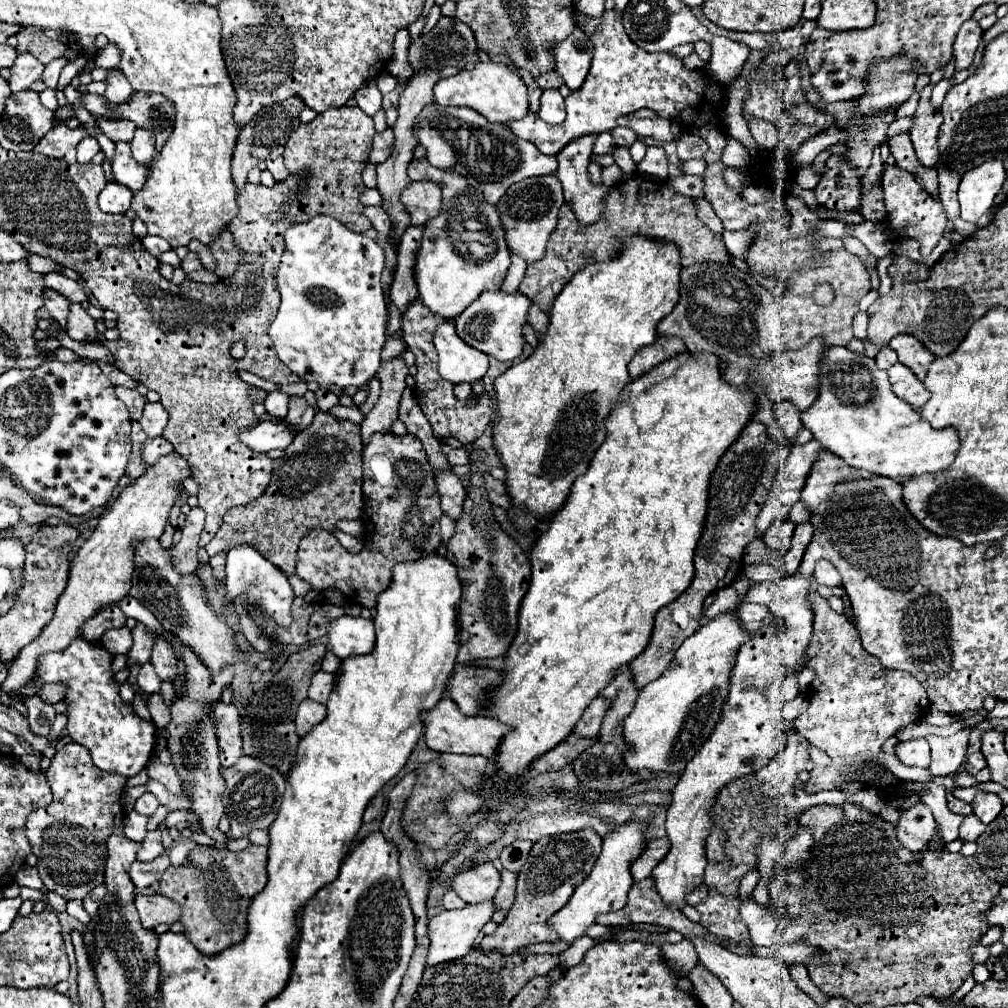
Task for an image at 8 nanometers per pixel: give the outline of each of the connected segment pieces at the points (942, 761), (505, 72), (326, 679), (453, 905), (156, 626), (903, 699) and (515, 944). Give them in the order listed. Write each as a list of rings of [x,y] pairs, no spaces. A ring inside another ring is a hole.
[[[985,719],[972,727],[965,727],[956,734],[948,737],[927,736],[931,746],[931,766],[929,770],[935,776],[955,776],[967,754],[967,738],[972,729],[991,730],[992,725]],[[991,726],[991,728],[989,728]]]
[[[479,62],[475,70],[461,70],[455,76],[441,78],[435,88],[435,102],[439,106],[465,106],[473,108],[491,122],[511,122],[527,116],[527,86],[523,80],[505,64]]]
[[[319,670],[319,672],[313,676],[313,680],[311,680],[309,698],[315,700],[315,702],[321,702],[321,704],[327,704],[333,686],[335,686],[335,674],[329,674],[329,672]]]
[[[447,890],[447,892],[443,894],[443,906],[445,906],[447,910],[457,910],[457,908],[463,908],[465,902],[463,902],[455,892]]]
[[[125,596],[123,600],[119,600],[119,604],[115,604],[115,606],[119,606],[121,610],[123,610],[123,614],[125,616],[129,616],[129,618],[135,618],[135,620],[139,620],[139,622],[143,622],[145,626],[149,626],[149,628],[153,628],[153,630],[157,630],[157,632],[161,632],[169,642],[171,642],[171,636],[161,628],[161,624],[159,624],[159,620],[147,610],[147,608],[143,608],[143,606],[139,606],[139,602],[135,600],[135,598],[131,598],[131,596]]]
[[[811,596],[811,600],[813,600],[813,612],[815,612],[815,624],[813,624],[815,630],[813,630],[813,638],[811,638],[809,648],[805,650],[805,654],[801,658],[801,666],[813,668],[815,670],[815,680],[811,682],[811,688],[809,688],[809,708],[795,720],[795,726],[797,726],[797,732],[807,742],[821,748],[833,760],[833,766],[811,770],[811,780],[809,780],[809,784],[805,784],[805,790],[809,794],[821,792],[821,790],[837,790],[841,784],[847,784],[847,782],[863,784],[865,782],[863,778],[853,778],[851,780],[847,776],[849,776],[849,772],[861,772],[861,770],[871,768],[871,766],[843,764],[843,758],[879,754],[881,744],[887,738],[895,736],[895,732],[901,726],[907,726],[907,724],[911,724],[919,718],[923,718],[929,710],[927,692],[919,684],[919,680],[915,680],[915,676],[911,676],[909,672],[883,670],[881,662],[875,656],[871,656],[869,652],[863,650],[857,628],[843,614],[837,614],[835,610],[831,610],[827,600],[823,600],[821,596]]]
[[[593,828],[537,840],[529,852],[527,864],[523,864],[519,872],[515,902],[507,912],[507,918],[493,934],[481,938],[481,950],[507,956],[517,954],[521,948],[531,944],[555,942],[559,936],[555,936],[555,932],[547,926],[547,920],[569,902],[573,890],[587,878],[601,852],[601,840],[603,838]]]

